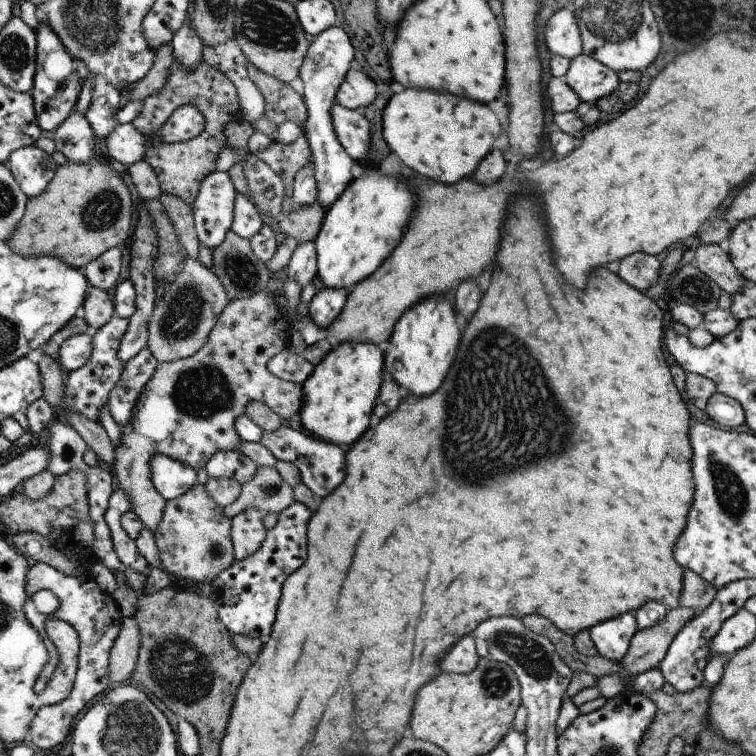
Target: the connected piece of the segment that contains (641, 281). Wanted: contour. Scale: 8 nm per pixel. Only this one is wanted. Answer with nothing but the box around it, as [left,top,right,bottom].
[618,252,662,297]

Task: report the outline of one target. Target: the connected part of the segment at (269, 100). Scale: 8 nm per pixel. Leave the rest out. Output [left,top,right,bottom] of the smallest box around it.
[246,62,307,130]

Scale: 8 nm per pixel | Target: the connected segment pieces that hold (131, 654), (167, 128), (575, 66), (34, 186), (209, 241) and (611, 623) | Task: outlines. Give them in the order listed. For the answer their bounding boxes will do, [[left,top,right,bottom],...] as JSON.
[[108,617,141,686],[158,106,205,144],[565,54,620,102],[6,145,56,199],[191,170,236,251],[589,612,639,661]]

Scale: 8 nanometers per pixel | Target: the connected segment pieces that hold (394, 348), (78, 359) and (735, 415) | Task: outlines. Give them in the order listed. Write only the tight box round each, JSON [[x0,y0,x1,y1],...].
[[383,296,460,396],[57,330,94,372],[706,392,745,429]]

